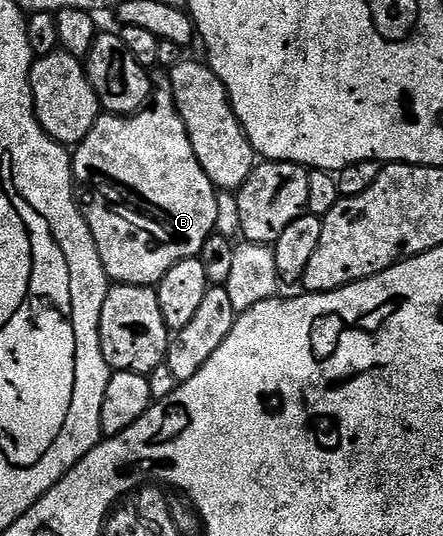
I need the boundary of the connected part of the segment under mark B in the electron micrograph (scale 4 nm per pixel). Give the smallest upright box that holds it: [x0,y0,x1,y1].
[71,85,221,287]

